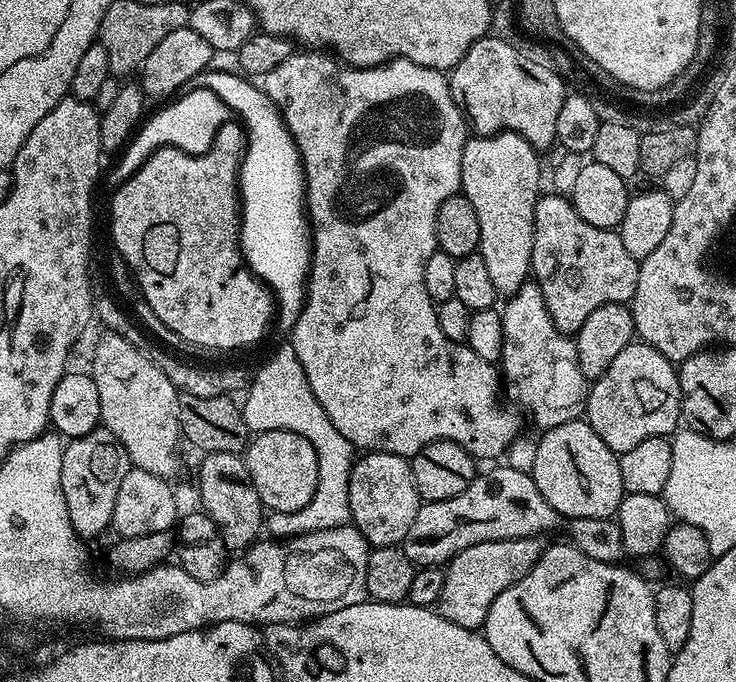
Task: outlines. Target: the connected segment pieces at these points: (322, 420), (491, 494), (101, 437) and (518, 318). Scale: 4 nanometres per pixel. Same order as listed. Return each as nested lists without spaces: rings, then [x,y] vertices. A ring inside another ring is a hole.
[[[284,342],[260,369],[255,369],[244,398],[242,411],[249,433],[269,432],[271,428],[277,428],[302,434],[302,438],[306,438],[306,442],[314,446],[314,454],[318,458],[318,486],[314,490],[314,498],[310,498],[310,502],[306,502],[302,510],[281,512],[275,517],[276,524],[280,527],[279,535],[287,538],[314,530],[351,525],[350,474],[358,452],[346,438],[342,438],[342,434],[338,434],[338,430],[334,430],[334,422],[330,422],[330,418],[326,418],[326,410],[318,406],[318,398],[314,398],[310,382],[306,382],[302,362],[298,362],[291,342]]]
[[[492,468],[489,472],[481,471],[454,498],[421,503],[402,547],[417,566],[444,566],[462,550],[478,546],[478,542],[543,537],[544,532],[554,531],[560,523],[560,513],[542,498],[525,469],[523,472],[520,468]]]
[[[97,426],[90,434],[77,440],[68,440],[62,454],[62,494],[66,494],[66,510],[70,510],[72,528],[81,538],[100,536],[112,527],[114,502],[118,502],[118,490],[122,478],[126,478],[130,461],[126,450],[110,434],[110,430]]]
[[[534,282],[521,286],[503,304],[500,312],[502,354],[498,368],[507,391],[509,388],[516,399],[515,407],[521,413],[528,412],[540,430],[577,419],[585,411],[590,381],[582,374],[582,366],[578,366],[575,339],[554,326],[554,318],[550,318],[550,310],[546,310],[542,290]]]

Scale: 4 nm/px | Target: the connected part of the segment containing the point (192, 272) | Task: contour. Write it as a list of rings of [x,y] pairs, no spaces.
[[[230,118],[218,130],[212,147],[204,152],[157,148],[112,196],[115,251],[120,252],[128,264],[137,288],[146,302],[150,302],[150,310],[188,346],[244,348],[247,344],[256,344],[268,328],[268,319],[274,316],[274,297],[268,285],[248,267],[240,246],[240,165],[247,147],[245,125]]]

